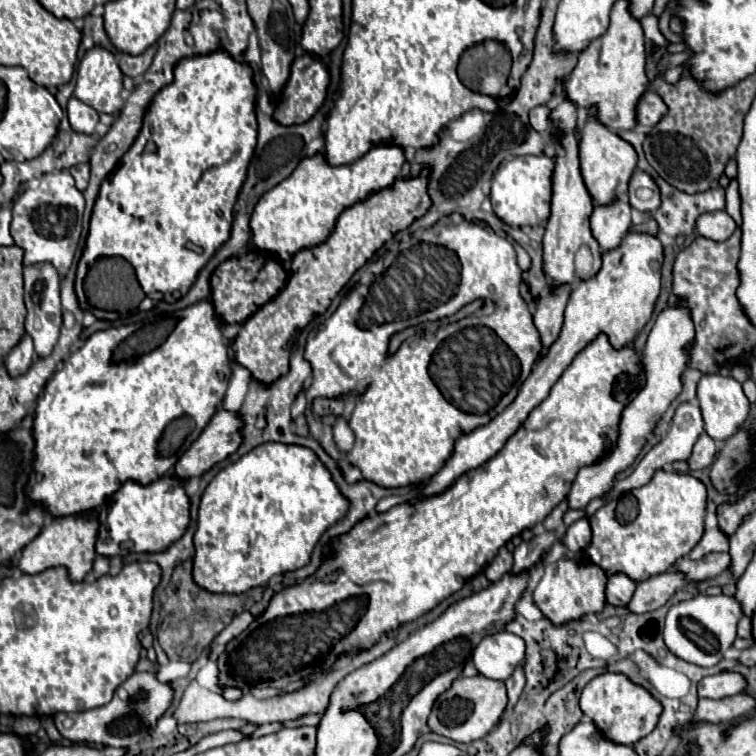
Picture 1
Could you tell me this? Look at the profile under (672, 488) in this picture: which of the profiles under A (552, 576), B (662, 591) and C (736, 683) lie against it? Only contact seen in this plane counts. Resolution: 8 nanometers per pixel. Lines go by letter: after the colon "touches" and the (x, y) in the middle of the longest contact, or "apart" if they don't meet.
A: touches (594, 564)
B: touches (655, 574)
C: apart

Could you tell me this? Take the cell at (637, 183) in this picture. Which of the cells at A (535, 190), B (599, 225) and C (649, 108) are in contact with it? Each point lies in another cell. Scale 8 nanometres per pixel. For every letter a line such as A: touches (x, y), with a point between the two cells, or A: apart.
A: apart
B: touches (629, 201)
C: apart

